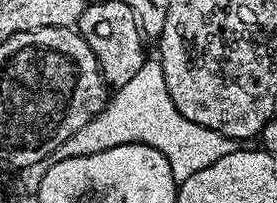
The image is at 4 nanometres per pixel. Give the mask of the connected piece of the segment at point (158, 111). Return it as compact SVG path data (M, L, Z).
M148 59L141 71L125 83L125 87L114 90L107 106L93 120L85 123L81 131L73 131L73 135L69 135L69 139L51 153L50 160L73 159L122 145L148 145L161 151L161 155L169 159L171 178L177 183L189 179L189 175L197 175L197 171L205 171L205 167L217 163L217 159L235 152L237 148L234 137L201 127L185 119L185 115L173 107L173 99L169 99L169 91L165 87L165 71L158 59Z

